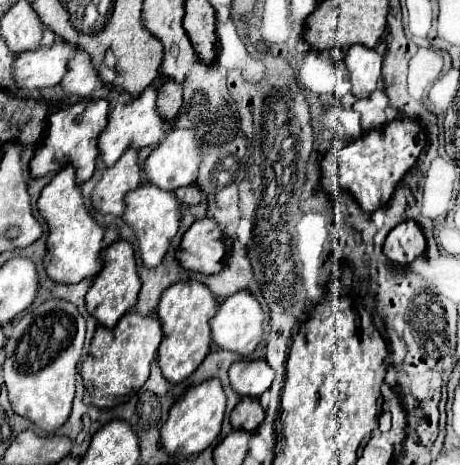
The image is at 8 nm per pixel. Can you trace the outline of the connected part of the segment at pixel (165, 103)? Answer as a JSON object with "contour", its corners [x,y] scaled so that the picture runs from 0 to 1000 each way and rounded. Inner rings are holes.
{"contour":[[[363,174],[346,191],[341,230],[346,230],[346,243],[354,256],[376,260],[385,252],[385,239],[393,234],[393,209],[398,209],[398,187],[380,174]]]}

